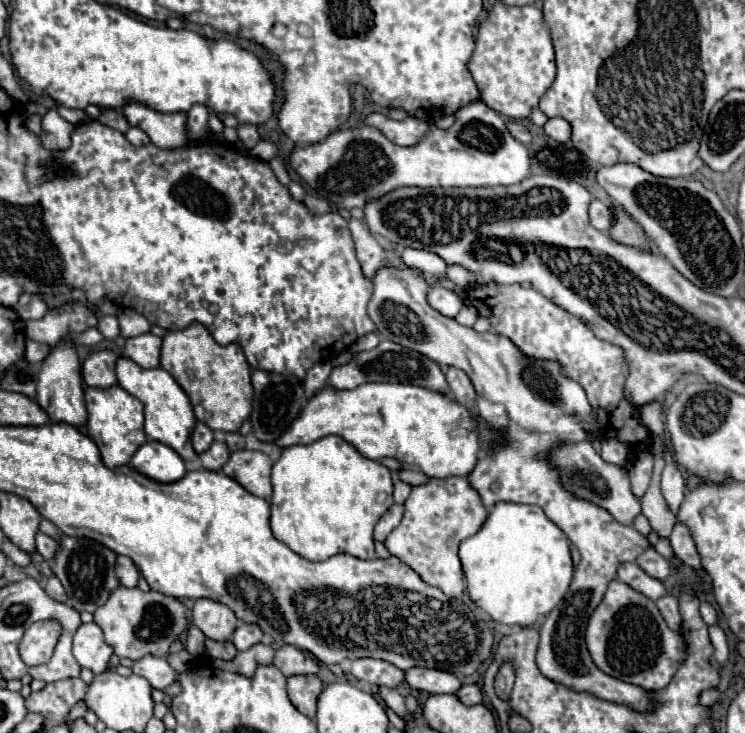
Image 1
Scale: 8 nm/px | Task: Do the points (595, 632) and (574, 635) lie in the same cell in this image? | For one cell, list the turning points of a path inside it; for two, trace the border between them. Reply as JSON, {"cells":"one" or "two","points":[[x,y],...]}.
{"cells":"two","points":[[606,594],[602,599],[602,603],[592,613],[585,634],[586,647],[590,657],[592,657],[596,667],[603,671]]}

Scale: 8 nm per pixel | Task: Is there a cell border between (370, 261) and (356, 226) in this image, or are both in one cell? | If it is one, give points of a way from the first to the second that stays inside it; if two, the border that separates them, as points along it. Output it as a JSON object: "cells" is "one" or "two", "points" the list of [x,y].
{"cells":"one","points":[[378,256]]}

